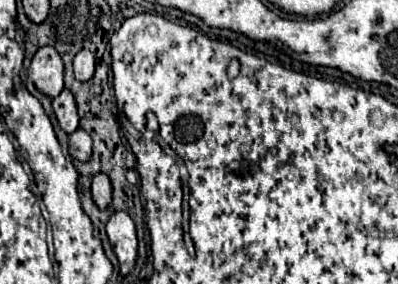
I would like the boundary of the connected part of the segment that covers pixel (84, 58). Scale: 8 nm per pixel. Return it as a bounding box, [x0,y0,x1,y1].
[73,49,95,81]

